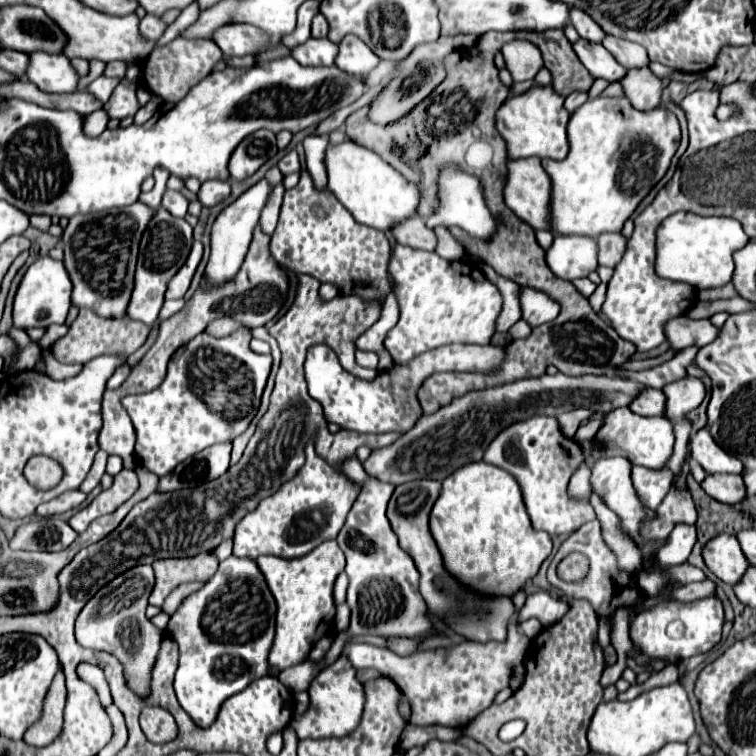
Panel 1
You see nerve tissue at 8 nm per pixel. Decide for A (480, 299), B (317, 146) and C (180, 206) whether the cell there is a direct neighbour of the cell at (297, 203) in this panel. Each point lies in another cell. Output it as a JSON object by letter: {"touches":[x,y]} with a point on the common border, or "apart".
{"A":{"touches":[388,261]},"B":{"touches":[313,183]},"C":"apart"}

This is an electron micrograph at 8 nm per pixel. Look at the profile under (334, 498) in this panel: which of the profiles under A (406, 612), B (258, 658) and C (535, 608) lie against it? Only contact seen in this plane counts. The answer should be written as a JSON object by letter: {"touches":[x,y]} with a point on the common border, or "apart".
{"A":{"touches":[353,502]},"B":{"touches":[245,556]},"C":"apart"}

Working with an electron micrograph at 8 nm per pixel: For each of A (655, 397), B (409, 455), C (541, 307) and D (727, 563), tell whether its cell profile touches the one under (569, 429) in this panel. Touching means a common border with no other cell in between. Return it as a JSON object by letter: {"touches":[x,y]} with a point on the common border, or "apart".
{"A":"apart","B":{"touches":[578,407]},"C":"apart","D":"apart"}

